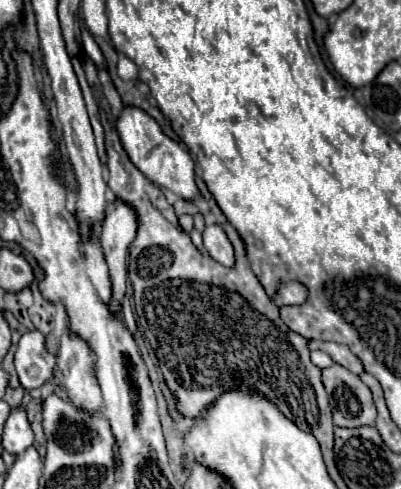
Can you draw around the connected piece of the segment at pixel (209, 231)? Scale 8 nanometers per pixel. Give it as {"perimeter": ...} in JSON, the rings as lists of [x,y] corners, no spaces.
{"perimeter":[[[210,225],[204,231],[204,247],[210,253],[210,257],[214,261],[218,261],[224,267],[234,267],[236,259],[234,259],[234,247],[230,243],[230,239],[226,237],[224,229],[220,225]]]}

